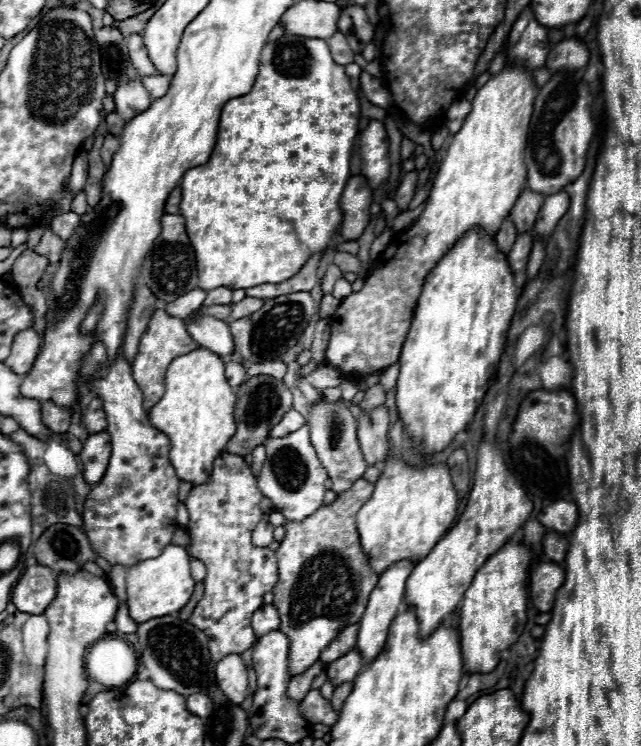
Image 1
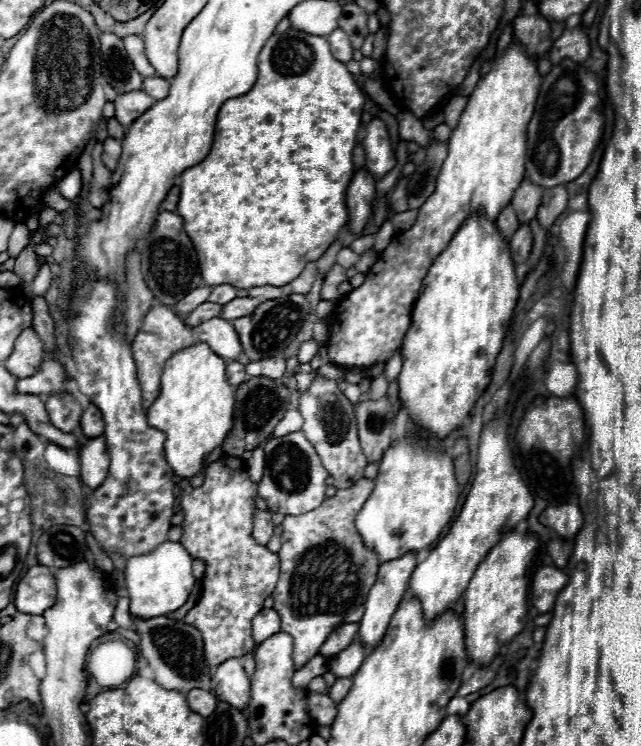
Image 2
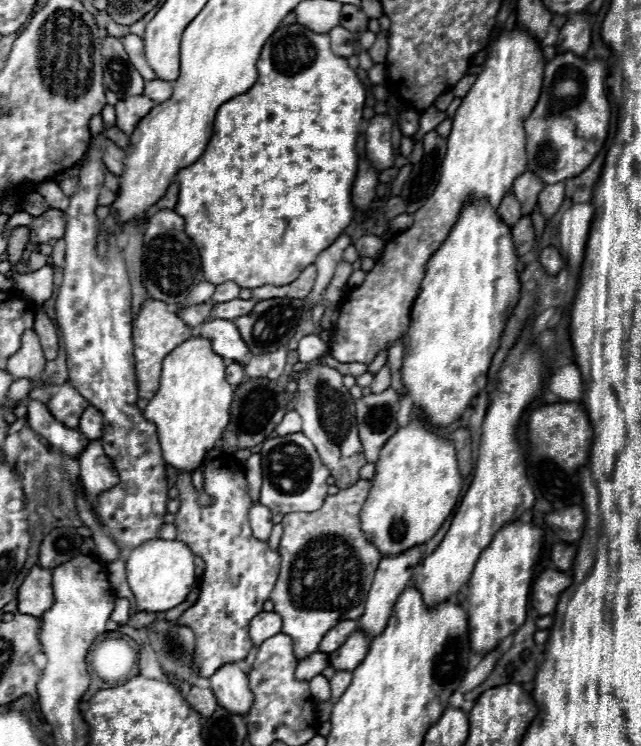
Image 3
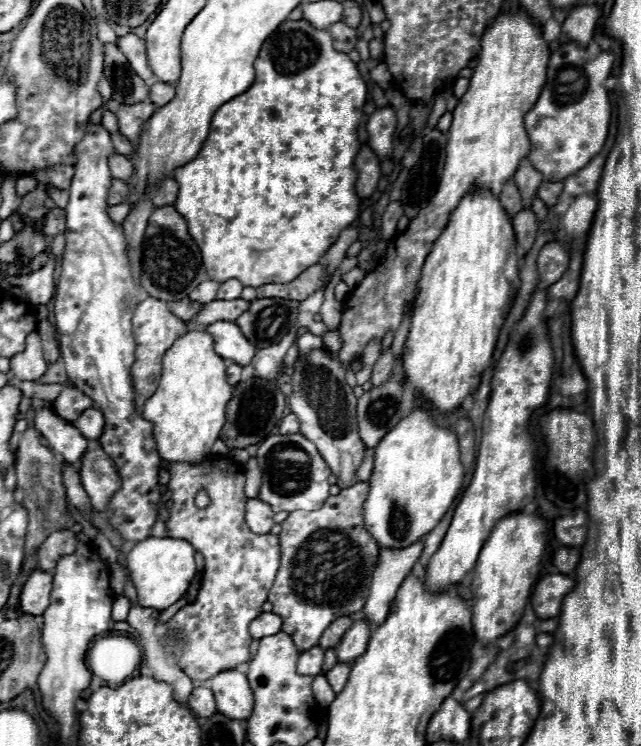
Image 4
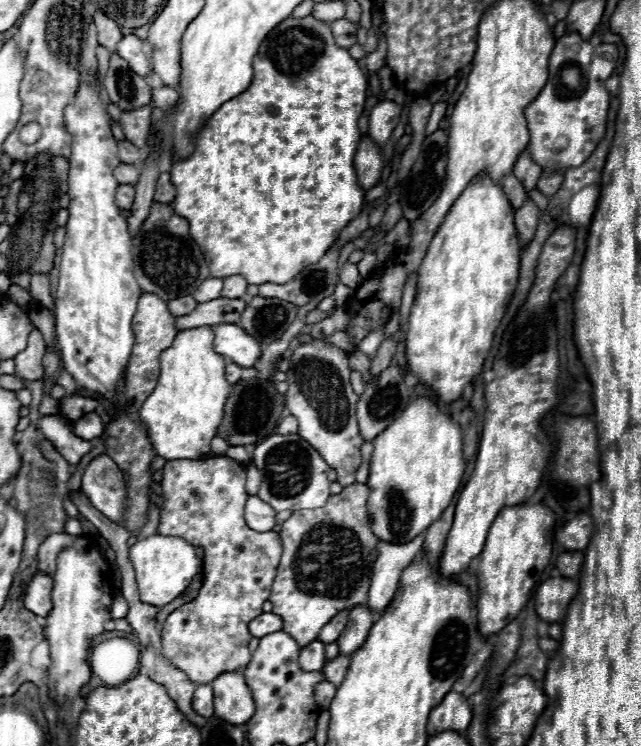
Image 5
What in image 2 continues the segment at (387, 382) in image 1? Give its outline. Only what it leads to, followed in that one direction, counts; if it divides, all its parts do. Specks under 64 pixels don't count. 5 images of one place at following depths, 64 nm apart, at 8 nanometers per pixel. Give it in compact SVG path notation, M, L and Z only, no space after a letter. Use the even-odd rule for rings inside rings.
M396 352L396 356L392 356L392 360L386 362L386 368L384 368L384 376L388 382L394 382L400 374L400 368L402 368L402 358L400 358L400 352Z

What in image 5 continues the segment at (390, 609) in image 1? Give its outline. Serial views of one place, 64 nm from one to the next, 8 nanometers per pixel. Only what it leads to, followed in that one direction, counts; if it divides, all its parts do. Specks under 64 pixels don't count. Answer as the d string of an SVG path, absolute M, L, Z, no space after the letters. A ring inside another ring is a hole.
M416 536L408 544L388 544L378 542L378 558L374 562L372 570L372 582L368 592L368 608L374 614L382 614L388 606L388 600L396 594L396 588L400 584L400 576L406 566L414 562L414 558L422 550L422 536Z

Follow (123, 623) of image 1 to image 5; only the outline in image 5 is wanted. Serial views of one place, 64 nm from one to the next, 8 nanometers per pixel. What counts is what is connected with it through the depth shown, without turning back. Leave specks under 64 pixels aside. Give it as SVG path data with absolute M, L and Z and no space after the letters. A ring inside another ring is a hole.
M118 594L118 596L114 598L114 604L112 604L112 618L114 618L114 620L126 618L126 614L128 614L128 604L126 604L126 600Z

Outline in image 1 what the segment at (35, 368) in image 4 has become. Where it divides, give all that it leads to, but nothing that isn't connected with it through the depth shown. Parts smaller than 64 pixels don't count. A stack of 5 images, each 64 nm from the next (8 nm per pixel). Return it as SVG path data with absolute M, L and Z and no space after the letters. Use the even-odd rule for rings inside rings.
M32 328L18 332L16 338L14 338L14 342L12 342L12 352L4 360L4 364L12 372L16 372L20 376L28 374L30 368L32 368L32 364L34 364L34 360L36 360L36 356L38 356L40 344L42 344L42 336L38 332L34 332Z

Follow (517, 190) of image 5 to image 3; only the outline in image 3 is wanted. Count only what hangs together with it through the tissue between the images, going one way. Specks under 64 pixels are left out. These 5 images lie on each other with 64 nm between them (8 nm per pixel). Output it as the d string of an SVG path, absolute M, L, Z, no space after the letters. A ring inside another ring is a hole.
M508 194L498 206L498 216L508 228L514 228L516 222L520 220L520 204L516 204L516 198L512 194Z

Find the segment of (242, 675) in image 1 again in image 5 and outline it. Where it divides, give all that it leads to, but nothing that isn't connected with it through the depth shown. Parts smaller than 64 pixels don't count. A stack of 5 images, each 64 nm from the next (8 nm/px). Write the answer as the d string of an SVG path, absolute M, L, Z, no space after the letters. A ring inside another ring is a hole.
M224 672L214 682L214 712L230 724L244 724L254 716L252 692L242 672Z

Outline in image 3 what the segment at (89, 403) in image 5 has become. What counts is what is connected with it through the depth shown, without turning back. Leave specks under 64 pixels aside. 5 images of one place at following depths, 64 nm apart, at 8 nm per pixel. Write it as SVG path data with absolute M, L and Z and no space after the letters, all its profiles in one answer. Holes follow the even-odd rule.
M64 384L56 388L52 398L46 402L46 406L60 424L64 424L66 428L78 428L78 420L84 408L88 408L90 404L72 386Z

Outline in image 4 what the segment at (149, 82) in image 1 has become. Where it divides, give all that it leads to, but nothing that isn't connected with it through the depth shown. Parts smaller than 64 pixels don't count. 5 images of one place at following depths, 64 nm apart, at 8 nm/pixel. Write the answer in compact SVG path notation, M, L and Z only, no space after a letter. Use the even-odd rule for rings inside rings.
M156 82L150 86L150 92L148 92L148 98L156 104L156 106L164 106L168 104L172 98L174 98L174 86L172 84L166 84L166 82Z

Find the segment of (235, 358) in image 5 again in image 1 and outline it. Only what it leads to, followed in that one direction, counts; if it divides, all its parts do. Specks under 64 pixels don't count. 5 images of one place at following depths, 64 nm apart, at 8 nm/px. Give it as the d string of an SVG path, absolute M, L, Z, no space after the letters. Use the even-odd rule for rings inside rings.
M194 316L186 324L188 334L210 352L218 356L230 356L232 354L232 336L228 332L228 324L224 320L218 320L214 316Z

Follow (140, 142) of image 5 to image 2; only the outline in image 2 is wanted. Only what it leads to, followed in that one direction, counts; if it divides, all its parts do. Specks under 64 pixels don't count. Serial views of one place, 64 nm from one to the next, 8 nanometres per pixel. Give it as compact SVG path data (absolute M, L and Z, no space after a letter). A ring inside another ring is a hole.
M132 90L118 94L114 104L116 104L116 118L124 128L128 128L140 114L144 114L156 100L150 98L144 90Z

